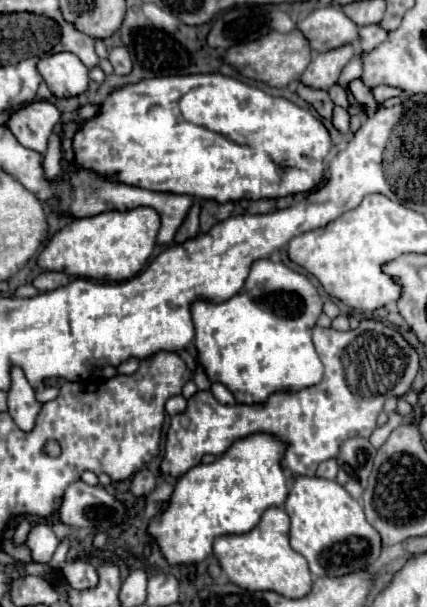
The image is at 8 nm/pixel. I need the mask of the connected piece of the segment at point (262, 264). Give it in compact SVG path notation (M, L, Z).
M268 258L256 260L238 294L218 304L194 300L190 304L190 314L196 332L194 344L200 366L210 382L220 382L230 388L238 404L264 404L272 394L300 392L322 380L322 362L312 344L312 328L322 314L322 298L318 296L316 286L304 274L290 270L282 262L272 262Z

